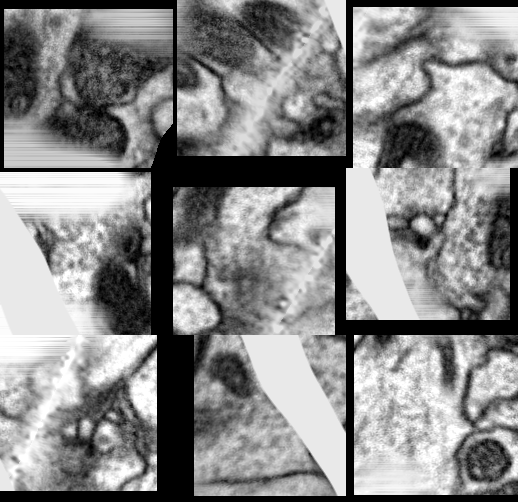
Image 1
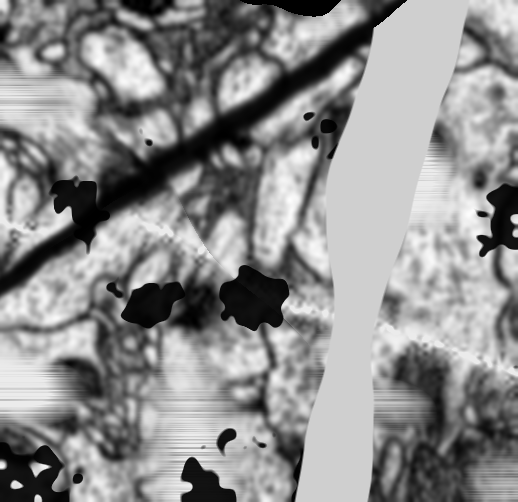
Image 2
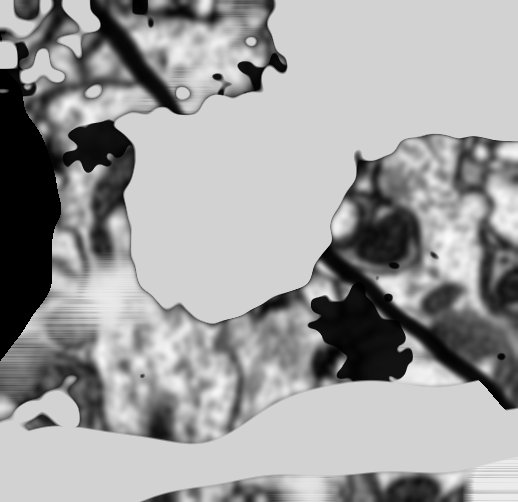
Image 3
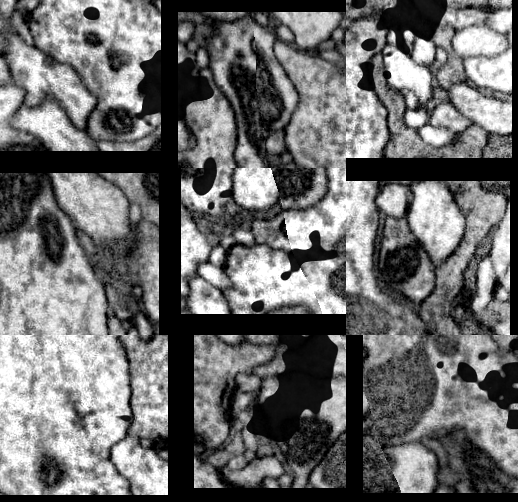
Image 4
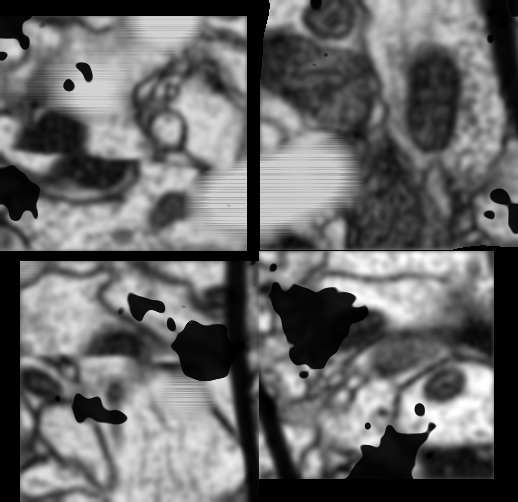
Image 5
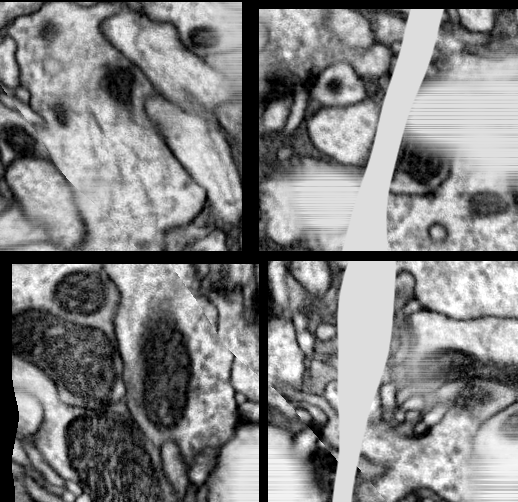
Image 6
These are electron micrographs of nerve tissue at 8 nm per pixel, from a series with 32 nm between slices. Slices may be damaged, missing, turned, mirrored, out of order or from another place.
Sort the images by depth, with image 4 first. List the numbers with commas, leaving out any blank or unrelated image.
4, 3, 1, 5, 2, 6

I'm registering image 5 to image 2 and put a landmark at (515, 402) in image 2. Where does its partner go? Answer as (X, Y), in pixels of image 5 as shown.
(330, 106)

